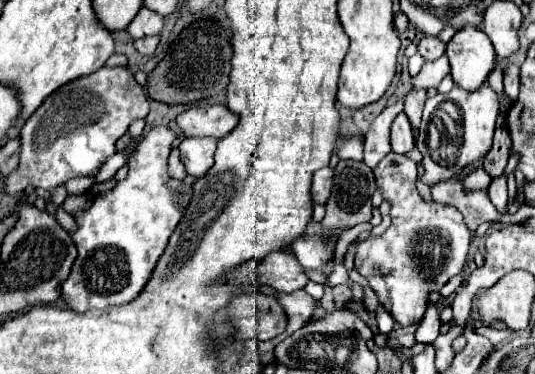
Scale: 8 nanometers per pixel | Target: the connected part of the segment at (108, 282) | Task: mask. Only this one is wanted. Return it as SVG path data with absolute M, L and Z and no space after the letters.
M154 127L130 157L128 177L116 183L106 195L96 197L88 211L76 215L78 229L70 235L78 247L78 257L70 277L62 285L62 299L72 311L82 313L88 309L130 303L150 281L168 239L182 217L176 207L176 191L166 185L170 181L166 167L172 141L174 133L168 127Z

